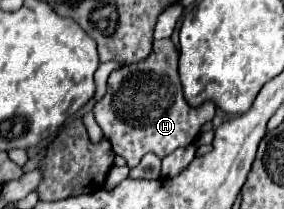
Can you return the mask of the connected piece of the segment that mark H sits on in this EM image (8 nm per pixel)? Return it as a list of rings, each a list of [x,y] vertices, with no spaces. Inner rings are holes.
[[[171,39],[155,41],[149,59],[137,65],[119,67],[109,75],[107,95],[93,107],[95,121],[103,129],[105,139],[109,139],[117,155],[127,159],[129,167],[135,167],[145,153],[165,157],[177,147],[191,145],[201,125],[215,115],[213,103],[203,103],[201,107],[187,105],[179,83],[177,59],[179,51],[173,47]]]

